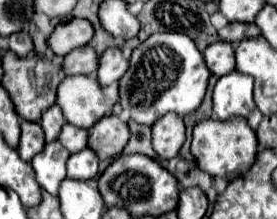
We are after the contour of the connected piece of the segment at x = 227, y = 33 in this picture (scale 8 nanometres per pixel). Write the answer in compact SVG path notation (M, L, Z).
M229 23L227 27L219 29L221 41L231 41L233 45L237 45L243 39L259 37L259 35L261 35L261 29L255 23Z

